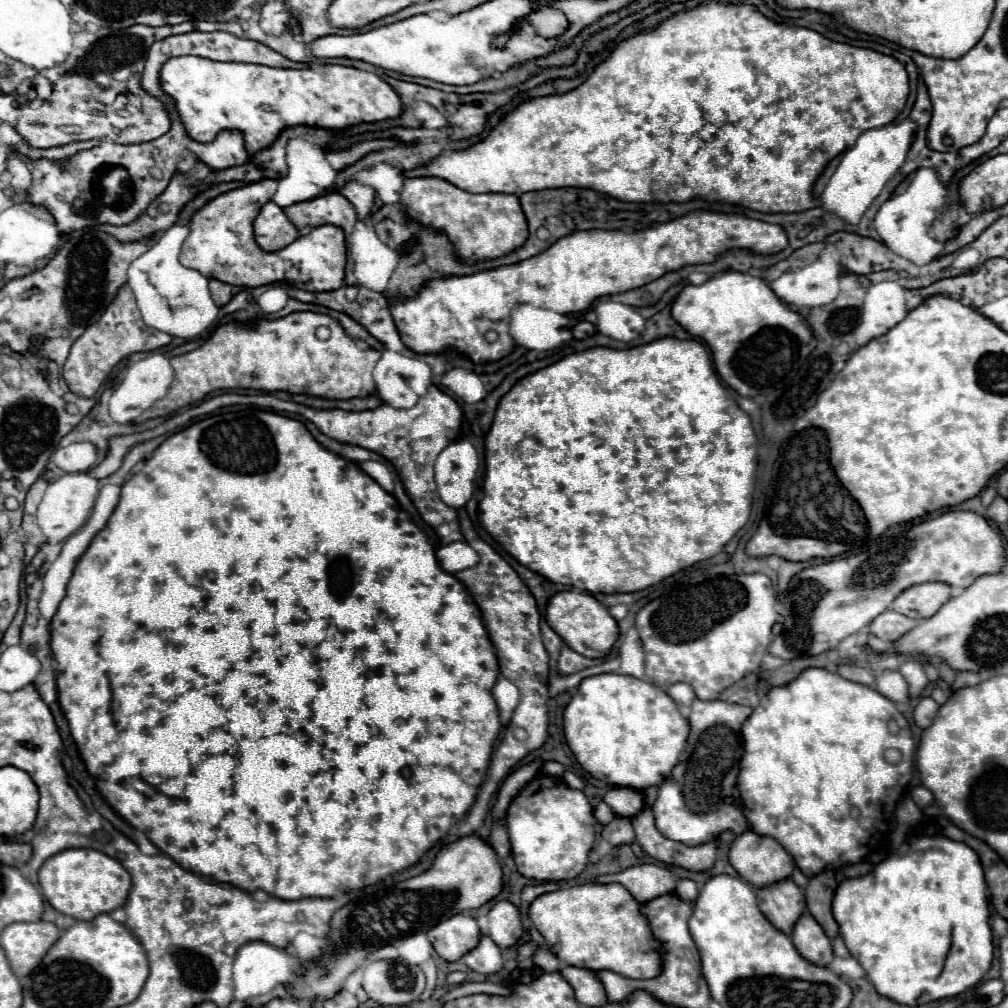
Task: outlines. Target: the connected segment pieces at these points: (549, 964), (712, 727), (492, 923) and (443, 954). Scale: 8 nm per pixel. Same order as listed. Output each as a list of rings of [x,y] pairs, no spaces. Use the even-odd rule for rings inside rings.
[[[537,947],[537,951],[533,953],[533,963],[535,963],[535,967],[539,967],[543,971],[559,971],[561,969],[561,961],[557,959],[557,955],[545,947]]]
[[[693,701],[689,715],[691,733],[685,751],[681,753],[681,759],[671,771],[669,779],[661,783],[659,797],[651,807],[661,835],[685,845],[701,845],[723,831],[733,831],[739,835],[747,829],[743,811],[725,801],[735,787],[739,759],[743,755],[741,725],[751,715],[751,711],[751,707],[723,701]],[[679,781],[683,781],[683,785]]]
[[[499,901],[487,913],[487,935],[501,949],[513,947],[519,941],[519,937],[523,935],[519,909],[513,907],[509,901]]]
[[[453,915],[437,923],[427,933],[427,937],[441,959],[457,961],[465,955],[465,951],[469,951],[469,947],[477,947],[477,939],[481,939],[481,929],[473,917]]]

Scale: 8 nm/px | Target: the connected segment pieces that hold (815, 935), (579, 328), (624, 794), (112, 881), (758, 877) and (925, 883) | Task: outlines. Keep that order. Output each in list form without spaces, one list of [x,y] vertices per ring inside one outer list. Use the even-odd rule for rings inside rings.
[[[803,913],[801,919],[795,923],[793,945],[797,947],[799,955],[803,959],[809,959],[809,963],[817,963],[819,967],[827,967],[833,961],[833,947],[821,925],[809,915]]]
[[[579,321],[573,327],[573,335],[575,335],[575,339],[587,339],[587,337],[595,335],[595,325],[591,325],[589,321]]]
[[[613,787],[603,799],[619,817],[633,817],[643,809],[643,793],[629,787]]]
[[[67,849],[53,855],[39,869],[39,885],[47,901],[63,915],[79,921],[95,919],[101,913],[113,913],[123,907],[131,891],[131,875],[125,867],[95,849]]]
[[[745,831],[743,835],[739,835],[731,849],[729,849],[729,863],[735,867],[735,871],[747,881],[751,883],[755,889],[785,881],[791,877],[793,873],[793,861],[789,857],[789,853],[771,837],[761,837],[753,831]]]
[[[915,835],[907,845],[911,845],[909,851],[901,855],[891,855],[889,859],[879,863],[869,875],[843,881],[833,897],[833,917],[839,923],[839,933],[847,949],[865,969],[873,985],[877,985],[879,995],[899,1005],[917,1005],[921,997],[921,1005],[925,1005],[931,1001],[957,997],[985,977],[993,960],[990,911],[983,867],[971,847],[941,835]],[[945,911],[953,911],[953,947],[951,923],[945,917]]]

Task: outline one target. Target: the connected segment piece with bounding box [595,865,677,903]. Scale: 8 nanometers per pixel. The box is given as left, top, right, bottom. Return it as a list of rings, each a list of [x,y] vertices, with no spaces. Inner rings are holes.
[[[635,865],[621,873],[601,875],[595,881],[597,883],[615,883],[617,881],[617,883],[625,885],[639,903],[647,903],[647,901],[655,899],[657,895],[675,891],[675,885],[677,885],[675,875],[669,869],[657,867],[657,865]]]

